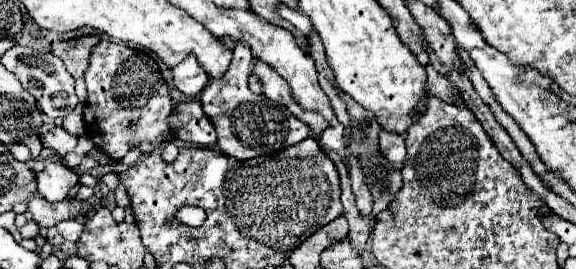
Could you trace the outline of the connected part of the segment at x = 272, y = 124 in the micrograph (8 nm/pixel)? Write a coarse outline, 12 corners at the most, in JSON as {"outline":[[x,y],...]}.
{"outline":[[237,43],[201,95],[219,149],[239,161],[283,151],[309,125],[251,93],[253,55]]}

